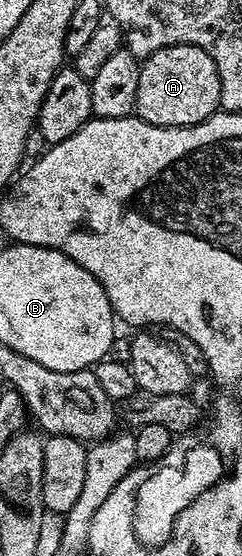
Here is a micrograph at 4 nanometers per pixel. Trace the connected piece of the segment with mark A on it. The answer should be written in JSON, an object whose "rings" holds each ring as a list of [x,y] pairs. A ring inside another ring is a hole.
{"rings":[[[194,45],[158,49],[140,64],[135,114],[150,125],[193,127],[215,115],[220,107],[220,78],[216,63]]]}

